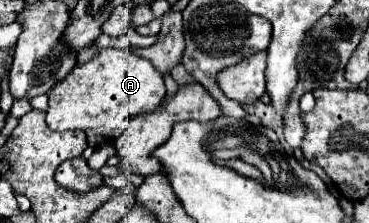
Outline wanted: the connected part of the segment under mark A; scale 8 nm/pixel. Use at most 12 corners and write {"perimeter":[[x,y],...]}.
{"perimeter":[[102,49],[50,93],[46,123],[114,143],[166,87],[130,49]]}

